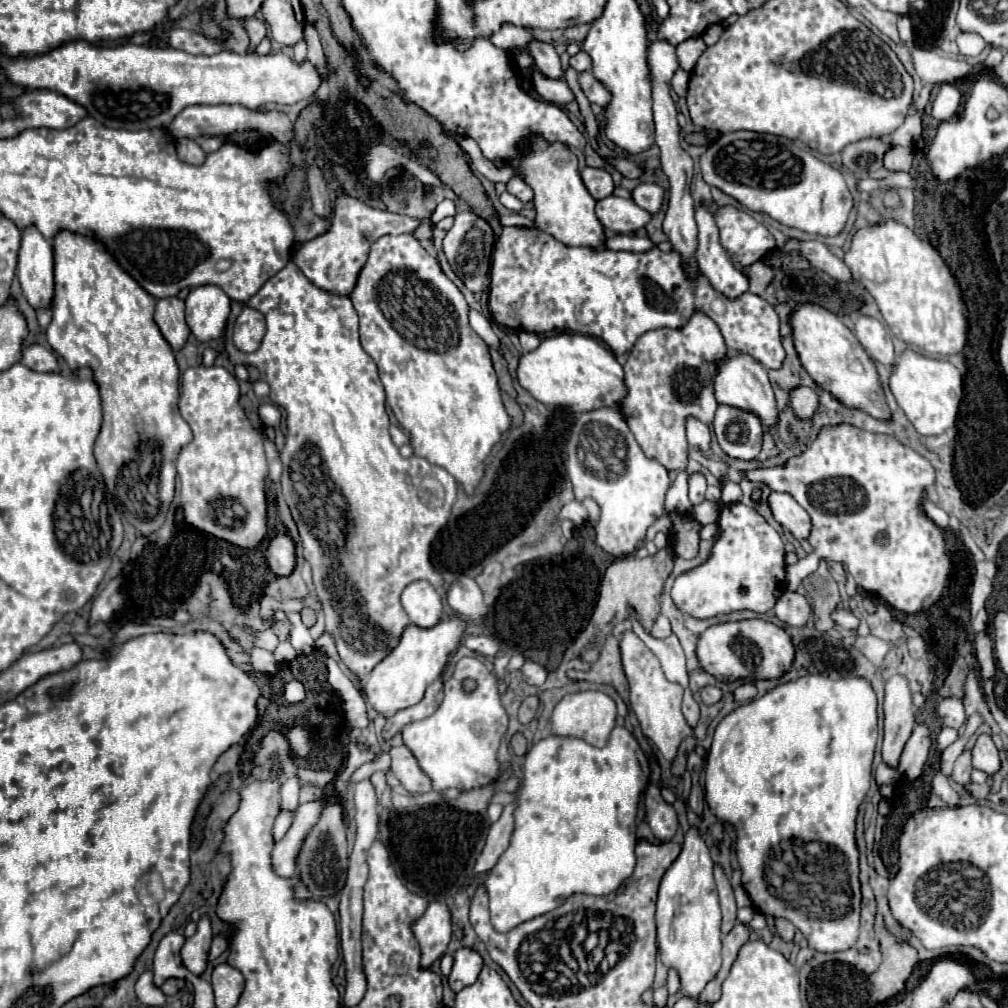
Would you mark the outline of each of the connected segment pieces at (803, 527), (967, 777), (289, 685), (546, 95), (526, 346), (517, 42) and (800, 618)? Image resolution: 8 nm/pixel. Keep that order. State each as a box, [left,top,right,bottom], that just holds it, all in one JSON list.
[[767,492,811,538],[951,750,973,784],[283,680,305,702],[533,70,575,104],[519,332,541,352],[491,24,537,50],[775,590,811,626]]

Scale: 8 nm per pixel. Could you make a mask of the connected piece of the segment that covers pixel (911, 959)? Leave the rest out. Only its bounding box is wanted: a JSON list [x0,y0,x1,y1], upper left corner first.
[869,930,919,1002]

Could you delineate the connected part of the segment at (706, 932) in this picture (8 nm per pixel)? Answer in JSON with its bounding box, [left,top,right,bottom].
[655,826,721,996]

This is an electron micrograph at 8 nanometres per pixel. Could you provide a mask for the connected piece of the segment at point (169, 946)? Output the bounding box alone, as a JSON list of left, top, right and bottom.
[153,932,189,988]

